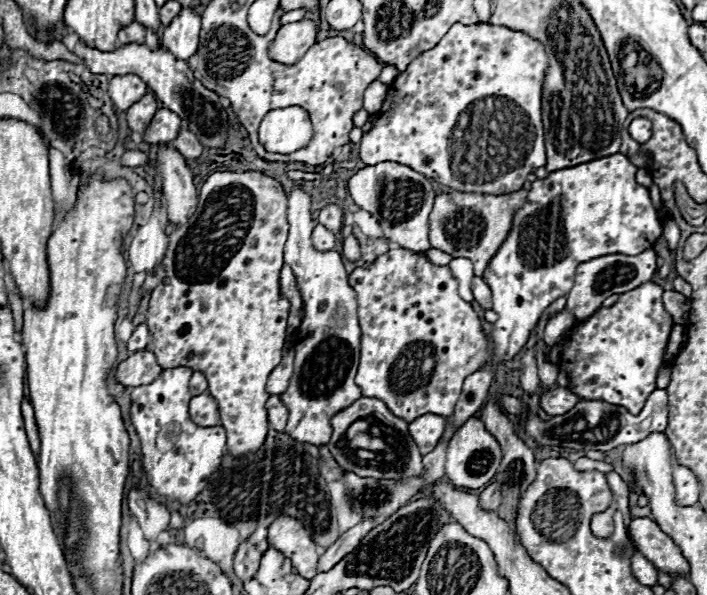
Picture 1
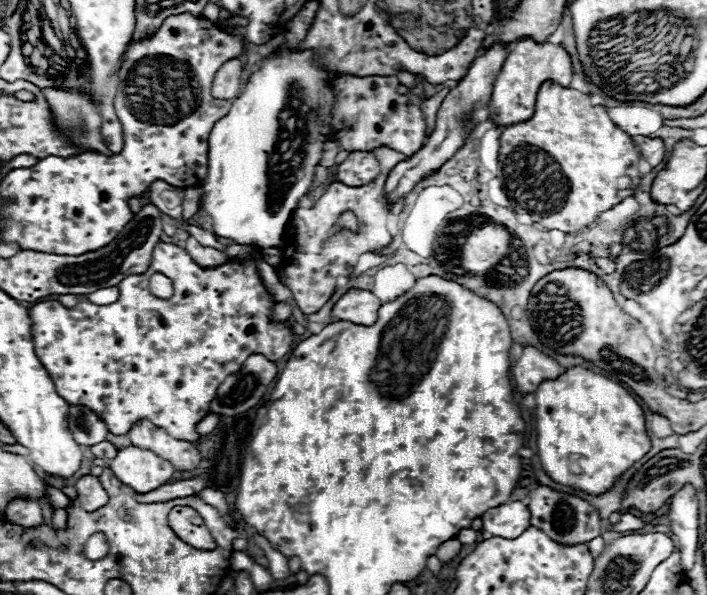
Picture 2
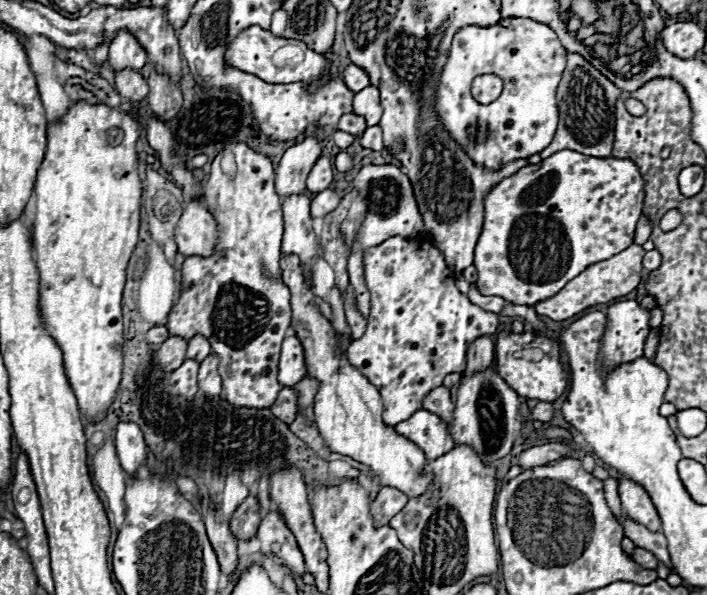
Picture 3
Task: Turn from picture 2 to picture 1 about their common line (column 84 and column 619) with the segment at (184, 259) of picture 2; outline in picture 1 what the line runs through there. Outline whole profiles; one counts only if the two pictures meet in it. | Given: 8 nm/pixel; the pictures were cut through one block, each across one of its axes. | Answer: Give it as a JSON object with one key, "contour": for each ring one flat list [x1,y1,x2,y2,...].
{"contour":[[646,282,626,294,614,306,600,306,592,316,574,324,560,340,560,364,558,368,564,370,570,378,570,390,580,398,588,400,602,400,614,406,626,408,630,414,640,414,648,394,656,390,656,376,664,360,664,350,670,338,670,330,674,326,672,316,666,312,662,304,664,288,656,282]]}

